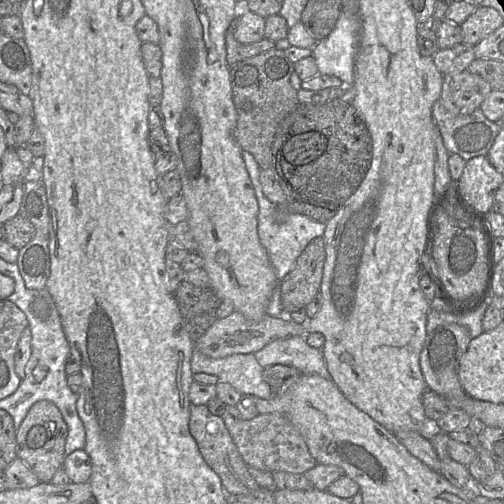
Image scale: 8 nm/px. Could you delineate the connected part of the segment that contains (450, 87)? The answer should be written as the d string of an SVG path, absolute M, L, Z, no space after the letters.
M463 70L444 75L440 100L446 110L454 116L470 115L492 91L482 77Z

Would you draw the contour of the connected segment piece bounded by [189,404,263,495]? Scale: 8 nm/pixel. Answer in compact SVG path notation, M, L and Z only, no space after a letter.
M207 405L190 406L190 433L195 439L199 451L205 462L219 475L227 495L252 493L261 487L250 475L248 466L244 462L224 419L210 412Z

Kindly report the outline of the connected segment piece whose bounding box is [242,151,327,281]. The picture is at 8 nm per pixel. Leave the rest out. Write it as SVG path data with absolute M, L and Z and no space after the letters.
M242 151L243 160L251 179L255 195L259 205L258 213L258 235L259 240L265 248L271 265L274 268L278 281L292 270L294 264L306 246L315 238L323 237L327 223L315 221L305 215L288 212L282 222L275 220L276 205L273 204L264 194L260 183L261 168L255 157L248 151Z

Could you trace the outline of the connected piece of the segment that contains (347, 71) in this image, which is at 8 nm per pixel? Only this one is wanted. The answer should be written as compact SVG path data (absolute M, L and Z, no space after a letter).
M342 11L330 35L312 48L319 74L333 75L346 87L352 86L360 29L357 13Z

